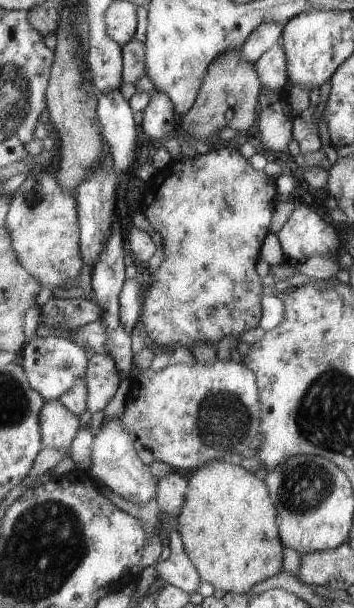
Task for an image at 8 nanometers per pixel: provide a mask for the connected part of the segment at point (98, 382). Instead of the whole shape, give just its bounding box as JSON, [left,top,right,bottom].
[86,352,122,413]

